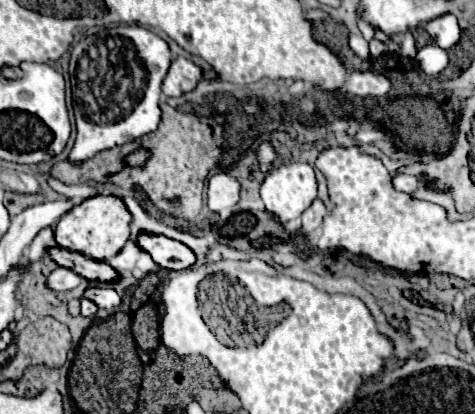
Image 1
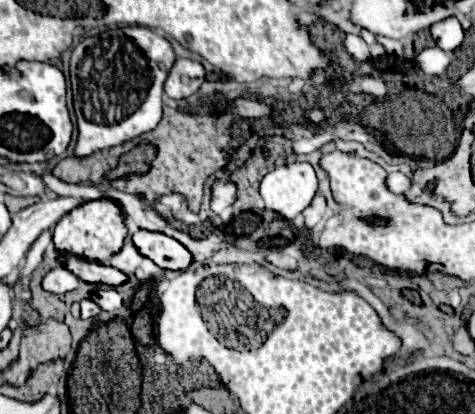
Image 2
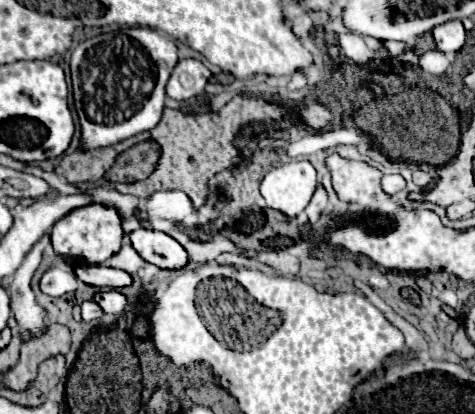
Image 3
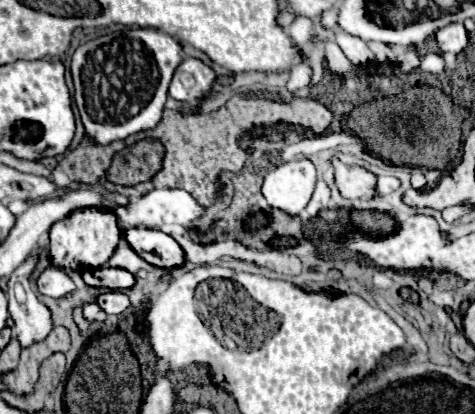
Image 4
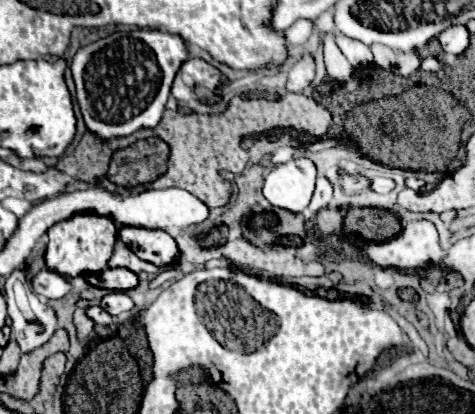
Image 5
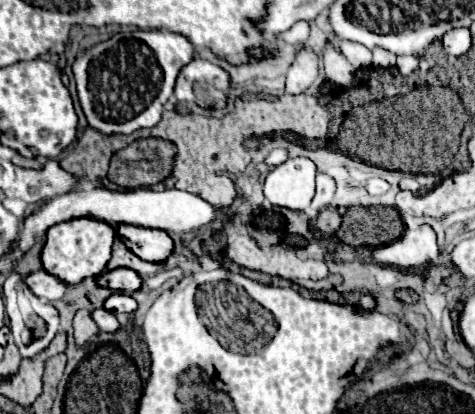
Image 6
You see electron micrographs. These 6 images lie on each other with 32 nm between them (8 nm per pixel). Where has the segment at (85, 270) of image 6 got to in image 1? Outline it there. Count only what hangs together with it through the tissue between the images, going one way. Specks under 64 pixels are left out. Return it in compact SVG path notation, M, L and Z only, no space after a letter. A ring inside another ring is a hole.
M96 194L88 200L82 200L60 218L56 226L56 244L60 244L60 248L84 252L86 256L106 262L116 256L130 238L130 220L132 214L122 198L114 194Z

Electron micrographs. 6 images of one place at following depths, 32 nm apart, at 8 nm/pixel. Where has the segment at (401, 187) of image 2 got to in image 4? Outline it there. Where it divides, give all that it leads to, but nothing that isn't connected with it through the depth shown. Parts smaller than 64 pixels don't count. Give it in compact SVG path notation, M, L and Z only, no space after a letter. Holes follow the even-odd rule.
M380 176L378 180L378 190L382 194L390 194L390 192L396 192L400 188L400 180L394 178L394 176Z

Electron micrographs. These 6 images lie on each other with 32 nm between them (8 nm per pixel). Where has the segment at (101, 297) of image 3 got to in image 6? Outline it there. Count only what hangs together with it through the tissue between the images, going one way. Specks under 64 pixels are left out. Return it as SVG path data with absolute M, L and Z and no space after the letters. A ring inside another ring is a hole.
M110 294L106 300L104 300L104 308L110 312L110 314L122 314L122 312L134 312L136 310L136 300L128 294Z

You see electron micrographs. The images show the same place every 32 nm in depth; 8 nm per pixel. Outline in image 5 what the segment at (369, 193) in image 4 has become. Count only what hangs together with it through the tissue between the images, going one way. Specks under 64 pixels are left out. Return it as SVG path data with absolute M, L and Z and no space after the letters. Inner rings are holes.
M338 170L338 174L340 174L342 190L344 190L344 194L348 194L348 196L360 194L360 192L364 192L364 190L370 188L370 178L362 176L362 174L346 174L344 170Z

